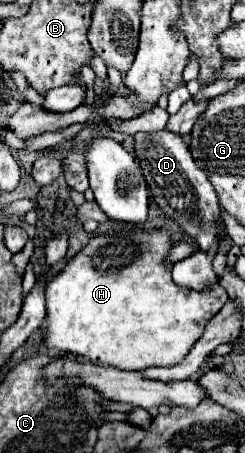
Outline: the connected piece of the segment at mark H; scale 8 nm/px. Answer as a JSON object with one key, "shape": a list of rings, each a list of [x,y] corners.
{"shape":[[[117,222],[117,230],[93,236],[91,242],[47,284],[45,346],[55,352],[89,358],[95,364],[109,364],[119,370],[145,370],[151,366],[179,364],[229,296],[219,284],[201,292],[177,286],[171,278],[171,266],[165,266],[171,246],[173,240],[167,230],[145,230],[137,224],[123,222]]]}

